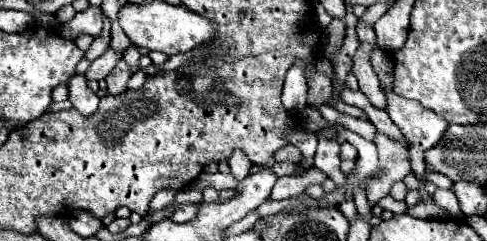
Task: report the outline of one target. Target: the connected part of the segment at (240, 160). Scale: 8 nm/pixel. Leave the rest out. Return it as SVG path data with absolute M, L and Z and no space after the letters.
M236 149L231 154L228 162L230 166L230 171L237 180L243 180L249 175L251 163L241 150Z

